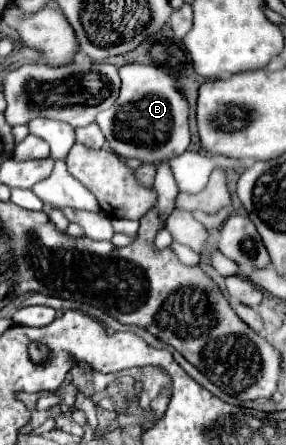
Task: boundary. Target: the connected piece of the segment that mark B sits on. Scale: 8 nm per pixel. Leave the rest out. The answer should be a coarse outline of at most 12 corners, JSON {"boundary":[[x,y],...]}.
{"boundary":[[154,65],[120,67],[96,117],[122,159],[162,163],[190,145],[188,103]]}

